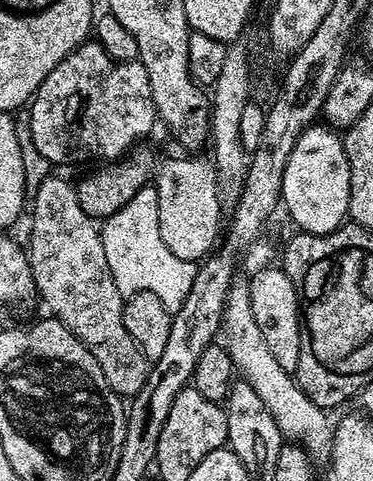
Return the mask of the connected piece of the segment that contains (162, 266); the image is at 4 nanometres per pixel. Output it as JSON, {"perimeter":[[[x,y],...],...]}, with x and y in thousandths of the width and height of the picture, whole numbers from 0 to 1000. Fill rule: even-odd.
{"perimeter":[[[389,387],[303,449],[276,459],[268,493],[284,520],[284,545],[324,615],[340,620],[365,607],[402,603],[434,620],[445,644],[472,649],[488,636],[509,595],[520,595],[528,551],[461,528],[426,486],[429,420],[416,389]]]}

